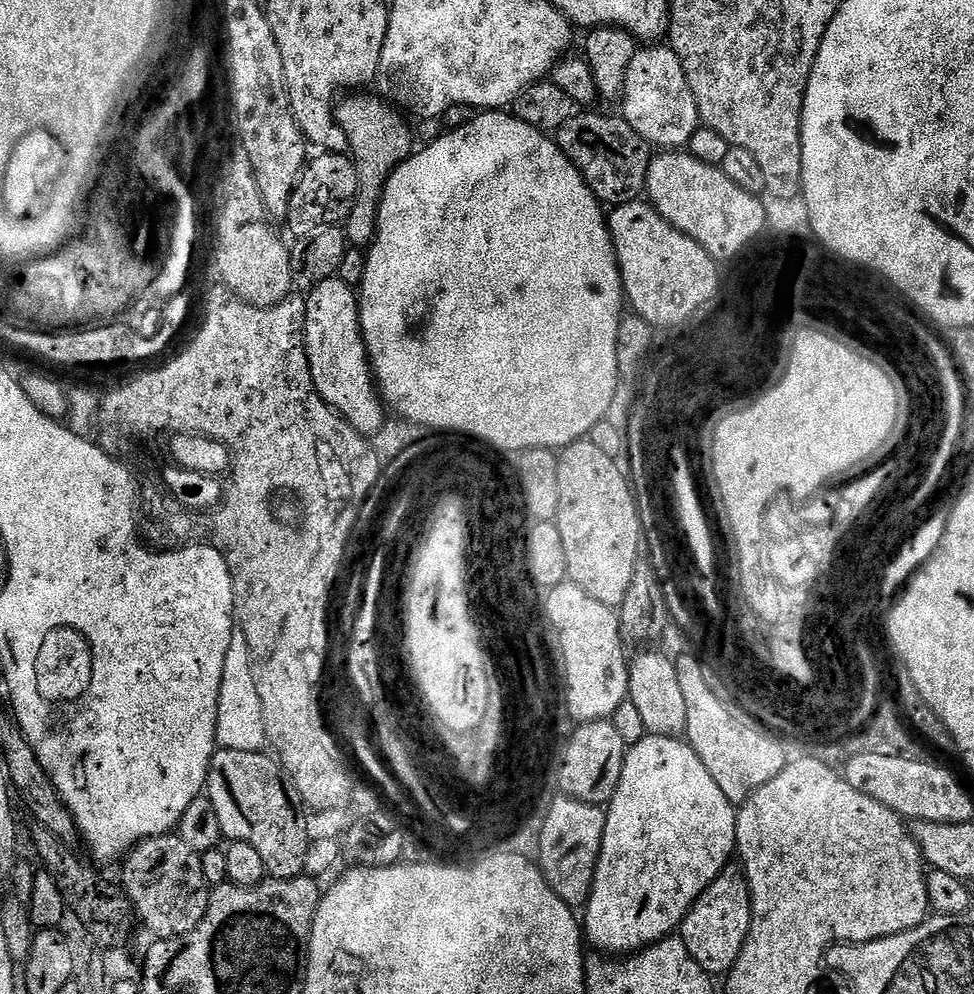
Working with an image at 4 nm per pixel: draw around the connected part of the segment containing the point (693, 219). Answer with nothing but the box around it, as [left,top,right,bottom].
[646,150,761,260]

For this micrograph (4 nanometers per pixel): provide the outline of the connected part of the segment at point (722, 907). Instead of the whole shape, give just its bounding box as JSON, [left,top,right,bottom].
[683,887,750,974]

